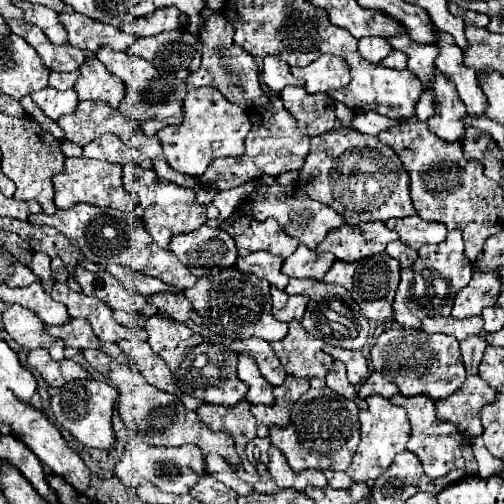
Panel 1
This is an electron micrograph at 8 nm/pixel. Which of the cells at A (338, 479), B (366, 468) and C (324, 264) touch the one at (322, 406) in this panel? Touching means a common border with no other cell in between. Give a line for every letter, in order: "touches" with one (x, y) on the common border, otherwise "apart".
A: touches (333, 469)
B: touches (359, 439)
C: apart

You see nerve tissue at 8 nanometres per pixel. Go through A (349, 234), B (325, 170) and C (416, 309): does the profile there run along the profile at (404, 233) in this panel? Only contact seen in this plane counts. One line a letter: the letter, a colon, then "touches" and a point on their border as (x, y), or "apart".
A: touches (392, 229)
B: touches (399, 217)
C: touches (434, 243)

